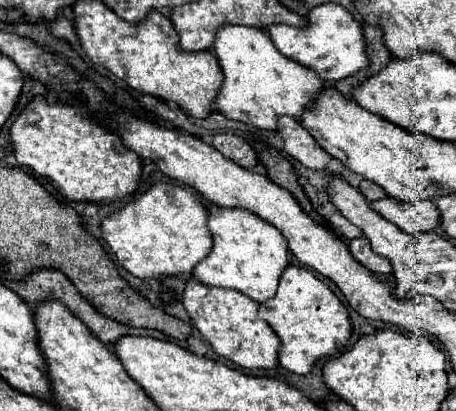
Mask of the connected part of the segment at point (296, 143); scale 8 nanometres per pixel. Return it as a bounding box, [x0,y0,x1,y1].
[277,116,331,170]

